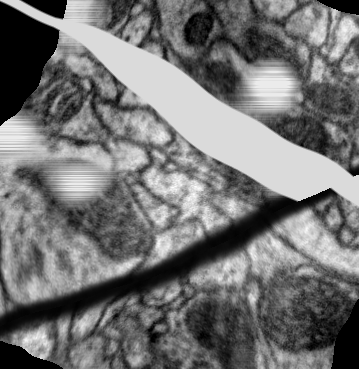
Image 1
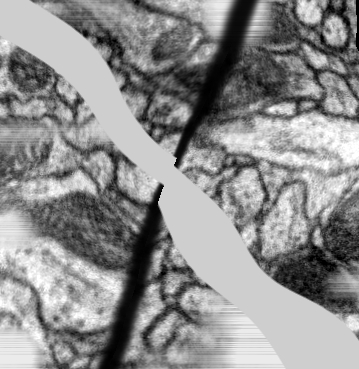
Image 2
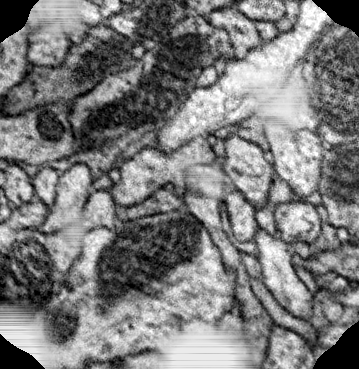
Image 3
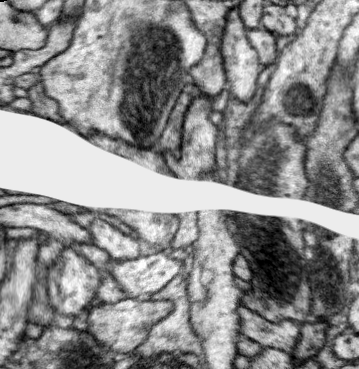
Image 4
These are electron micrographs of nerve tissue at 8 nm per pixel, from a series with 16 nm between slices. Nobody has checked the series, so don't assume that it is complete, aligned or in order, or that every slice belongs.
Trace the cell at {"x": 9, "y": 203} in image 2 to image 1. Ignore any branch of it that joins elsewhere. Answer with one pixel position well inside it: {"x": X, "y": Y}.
{"x": 66, "y": 218}

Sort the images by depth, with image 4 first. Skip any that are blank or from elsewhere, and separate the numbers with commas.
4, 3, 1, 2

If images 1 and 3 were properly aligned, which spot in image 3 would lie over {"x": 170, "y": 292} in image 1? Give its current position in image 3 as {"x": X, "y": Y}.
{"x": 308, "y": 214}

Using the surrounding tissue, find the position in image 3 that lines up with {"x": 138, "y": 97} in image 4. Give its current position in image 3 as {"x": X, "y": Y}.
{"x": 167, "y": 251}

